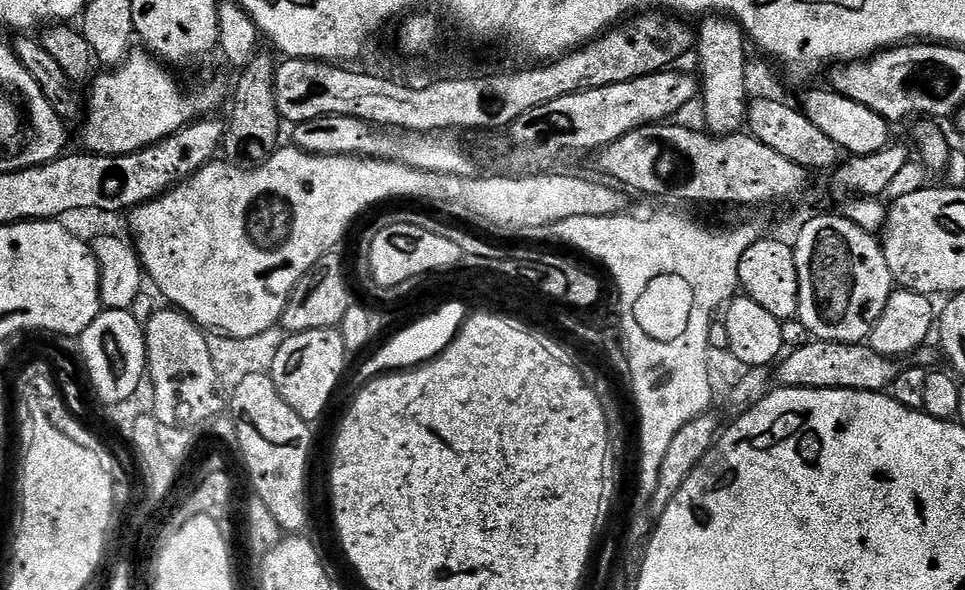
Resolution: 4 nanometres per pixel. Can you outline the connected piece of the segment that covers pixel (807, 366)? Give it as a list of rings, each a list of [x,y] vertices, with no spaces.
[[[812,338],[808,344],[791,349],[779,361],[776,370],[775,379],[777,376],[785,388],[845,388],[855,392],[884,392],[891,389],[894,378],[898,378],[901,365],[893,357],[878,354],[867,343],[839,344]]]

